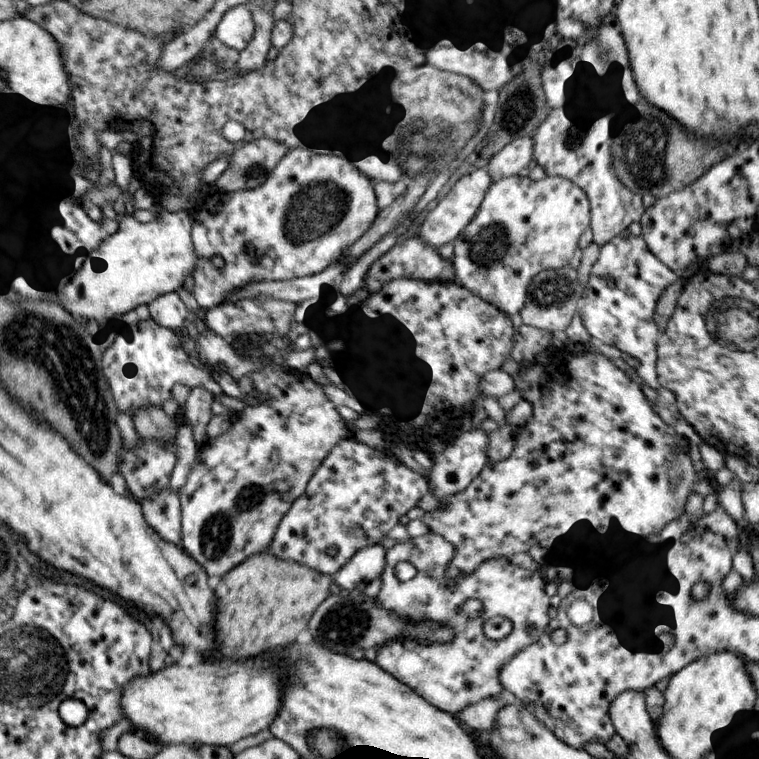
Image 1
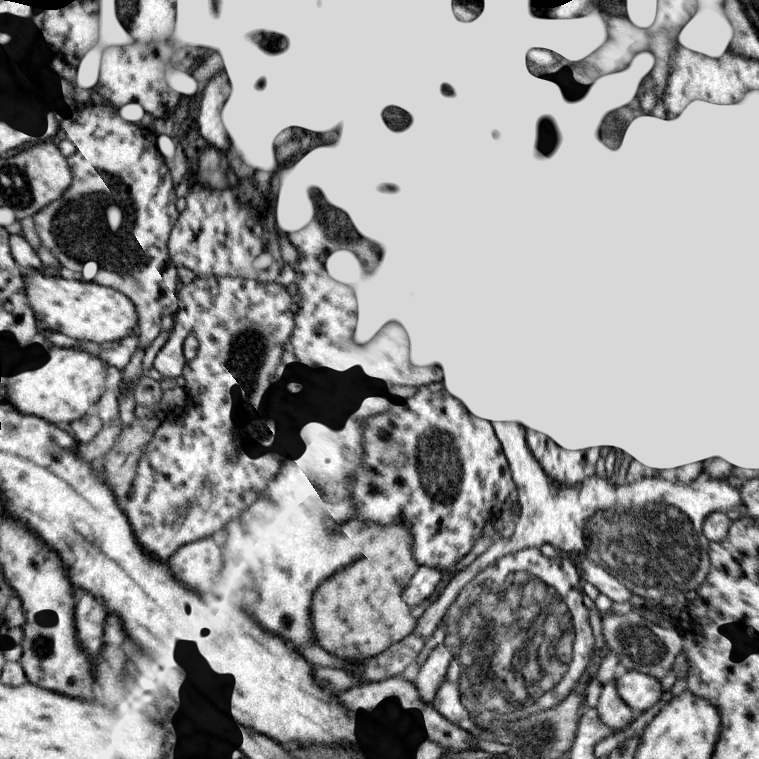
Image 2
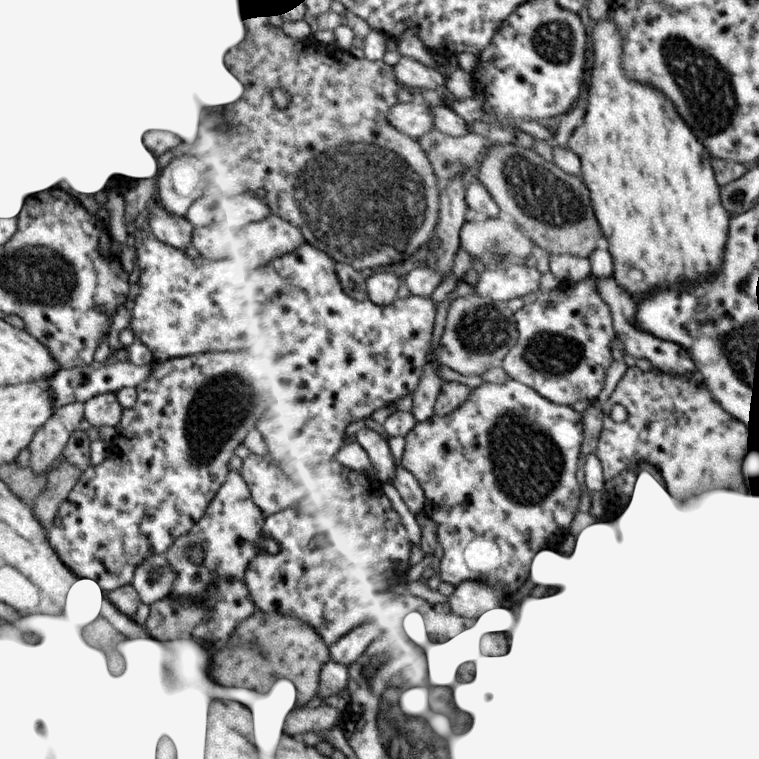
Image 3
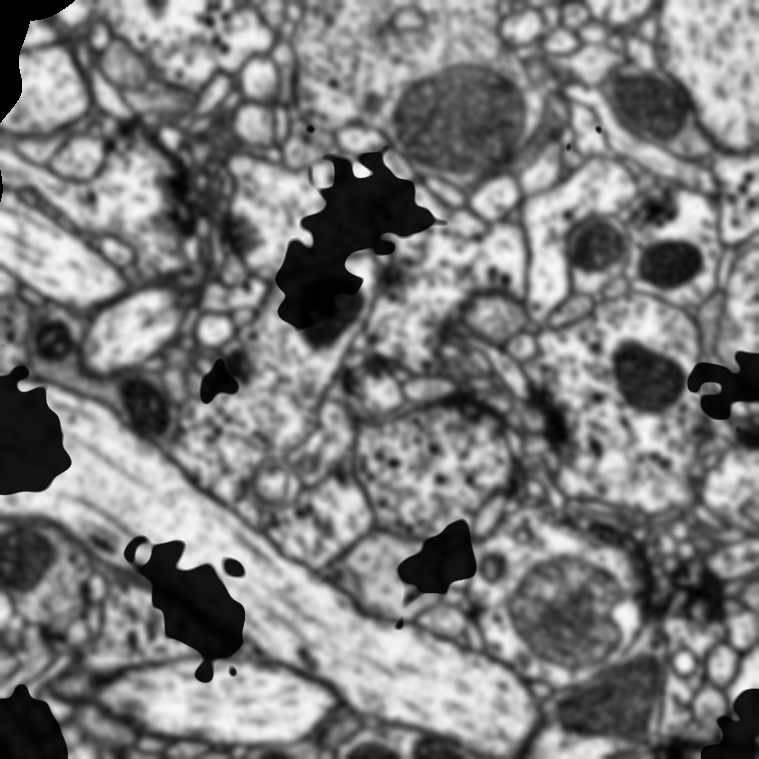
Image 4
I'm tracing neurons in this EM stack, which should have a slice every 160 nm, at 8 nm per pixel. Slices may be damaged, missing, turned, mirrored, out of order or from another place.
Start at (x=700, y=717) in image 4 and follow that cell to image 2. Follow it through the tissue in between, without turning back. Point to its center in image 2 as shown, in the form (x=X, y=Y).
(x=613, y=710)

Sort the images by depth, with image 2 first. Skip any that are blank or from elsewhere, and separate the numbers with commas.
2, 3, 4, 1

